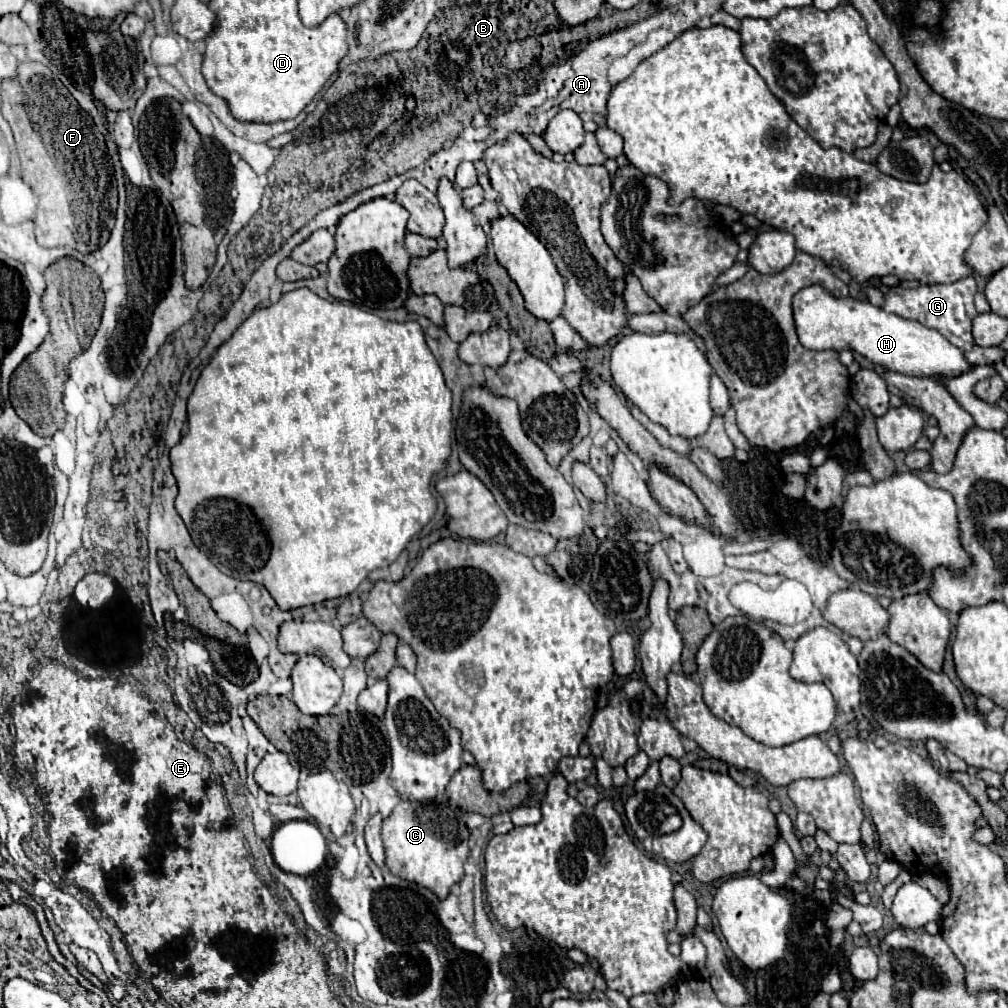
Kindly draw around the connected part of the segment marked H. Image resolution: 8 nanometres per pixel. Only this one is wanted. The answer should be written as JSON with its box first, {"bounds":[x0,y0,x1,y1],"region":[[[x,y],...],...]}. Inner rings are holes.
{"bounds":[793,284,971,378],"region":[[[821,284],[805,286],[793,296],[793,318],[799,342],[807,350],[853,350],[885,370],[929,378],[955,376],[971,368],[971,364],[963,358],[963,350],[945,340],[937,330],[925,328],[919,322],[905,320],[897,314],[889,314],[883,308],[873,306],[869,300],[853,296],[837,298]]]}

